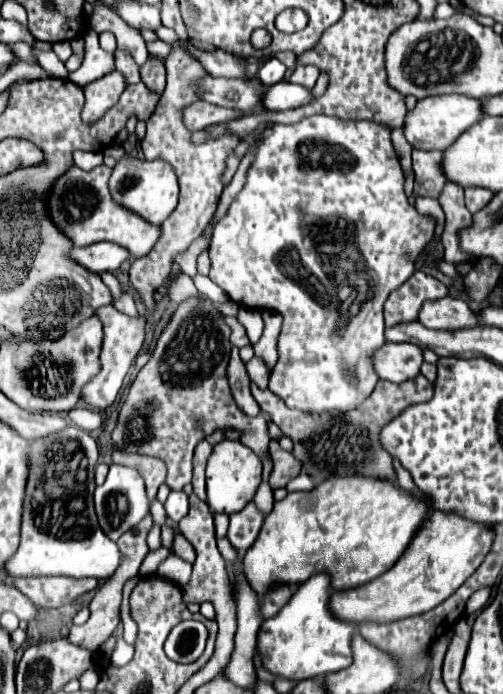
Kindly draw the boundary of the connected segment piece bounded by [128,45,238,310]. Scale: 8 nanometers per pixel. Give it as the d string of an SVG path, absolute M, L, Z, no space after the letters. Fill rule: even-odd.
M172 45L172 53L168 55L166 63L166 71L168 71L168 85L162 93L162 103L158 105L156 113L152 115L152 119L146 123L146 137L144 137L144 157L148 161L164 161L168 165L172 165L176 177L178 177L178 185L180 185L180 201L178 207L174 209L174 213L160 225L160 239L158 243L152 247L152 251L140 259L136 259L128 271L130 275L130 283L132 287L138 291L142 303L147 310L154 308L156 302L153 293L166 285L172 267L174 267L174 255L188 249L188 245L200 237L220 199L220 191L223 191L224 185L218 183L220 173L224 171L224 159L226 153L234 149L234 145L238 145L238 139L234 137L224 137L224 139L216 139L216 141L208 141L204 145L194 145L190 141L190 131L186 131L184 123L182 123L182 105L190 105L194 101L198 101L198 97L194 95L194 83L196 79L204 77L206 71L202 71L200 63L196 63L196 59L192 59L188 55L186 49Z

